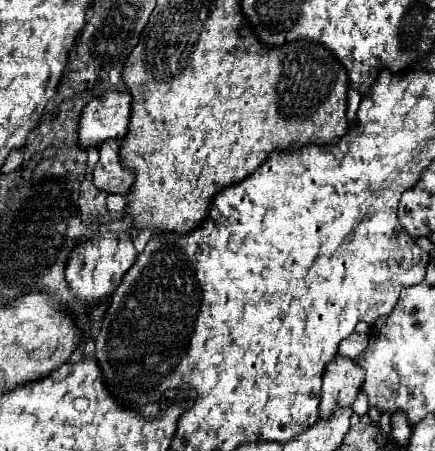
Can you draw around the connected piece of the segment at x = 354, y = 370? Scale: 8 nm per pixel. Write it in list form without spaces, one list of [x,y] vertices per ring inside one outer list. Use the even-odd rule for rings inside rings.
[[[336,356],[336,360],[326,366],[320,398],[320,418],[328,420],[336,408],[352,406],[358,392],[362,390],[362,380],[364,372],[354,360]]]

